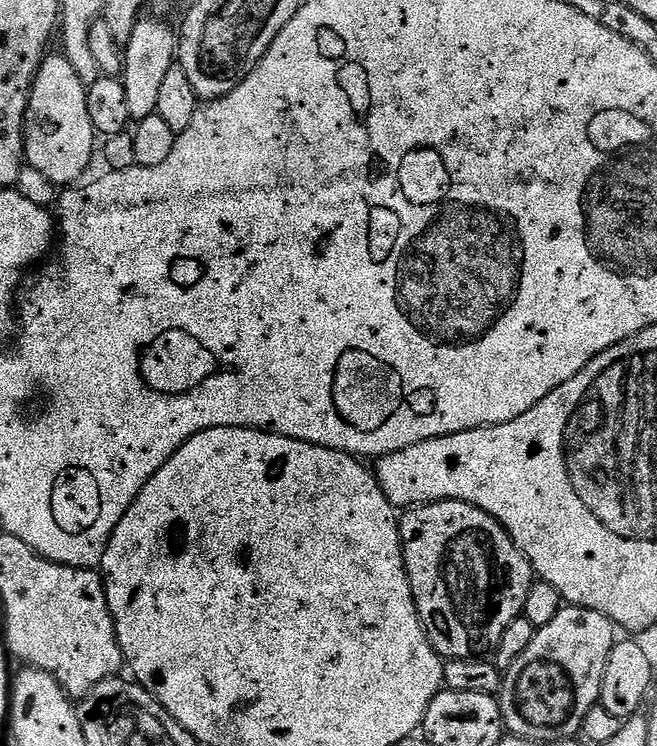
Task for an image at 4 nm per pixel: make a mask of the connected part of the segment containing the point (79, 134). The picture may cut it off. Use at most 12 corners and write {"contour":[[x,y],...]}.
{"contour":[[45,55],[24,119],[27,167],[57,186],[88,168],[88,90]]}

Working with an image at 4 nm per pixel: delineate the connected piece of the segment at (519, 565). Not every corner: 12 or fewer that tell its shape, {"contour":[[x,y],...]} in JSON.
{"contour":[[399,517],[418,618],[444,660],[495,653],[532,564],[495,518]]}

